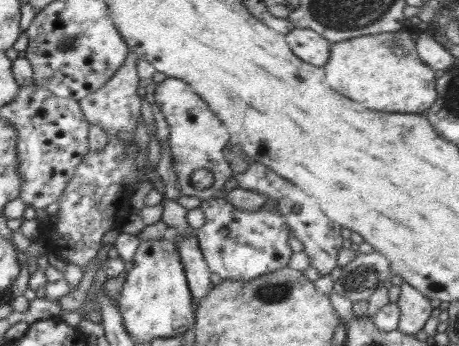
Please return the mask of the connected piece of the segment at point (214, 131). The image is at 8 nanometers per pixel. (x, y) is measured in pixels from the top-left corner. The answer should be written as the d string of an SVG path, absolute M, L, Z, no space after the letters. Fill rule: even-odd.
M167 77L163 82L157 83L155 101L169 124L169 146L181 194L195 196L201 201L211 199L215 192L223 190L224 184L234 177L229 162L224 159L224 149L229 145L229 133L217 115L209 110L209 105L183 80ZM199 169L209 170L215 175L215 182L202 191L191 186L191 175Z

